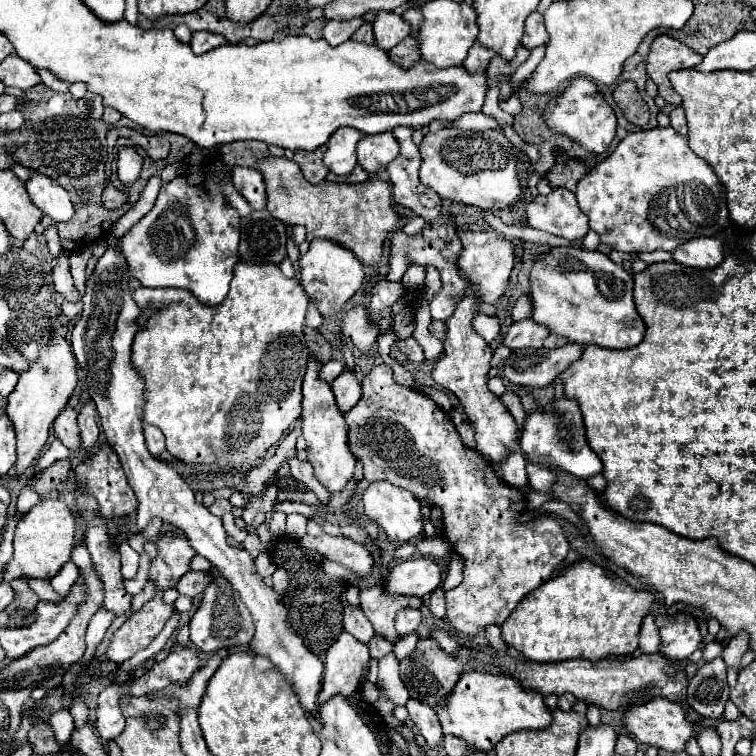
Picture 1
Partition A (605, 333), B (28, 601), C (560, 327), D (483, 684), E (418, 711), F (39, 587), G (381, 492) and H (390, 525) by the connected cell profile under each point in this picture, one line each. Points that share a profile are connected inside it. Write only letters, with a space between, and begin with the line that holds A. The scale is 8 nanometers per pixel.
A C
B
D
E
F
G H

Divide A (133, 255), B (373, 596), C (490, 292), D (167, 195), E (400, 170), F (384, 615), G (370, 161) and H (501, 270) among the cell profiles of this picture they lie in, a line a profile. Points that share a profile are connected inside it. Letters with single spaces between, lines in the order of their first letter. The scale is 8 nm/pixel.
A D
B F
C H
E
G

